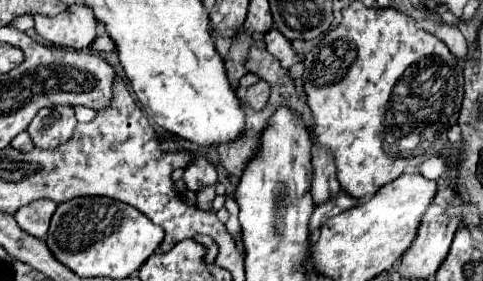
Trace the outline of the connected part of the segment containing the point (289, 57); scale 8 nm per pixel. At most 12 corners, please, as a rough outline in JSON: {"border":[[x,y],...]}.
{"border":[[277,29],[263,39],[287,71],[299,63],[299,55]]}

